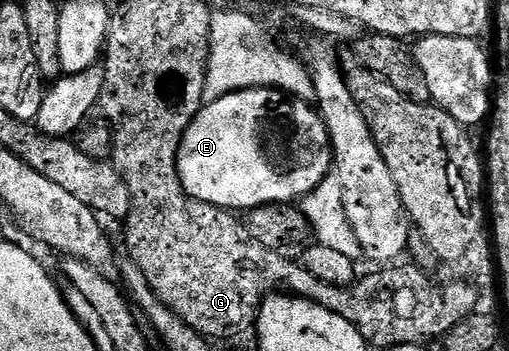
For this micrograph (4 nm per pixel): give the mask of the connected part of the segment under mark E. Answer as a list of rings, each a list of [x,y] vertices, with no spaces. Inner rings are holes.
[[[251,86],[249,90],[237,90],[231,94],[225,94],[222,98],[207,101],[199,110],[198,115],[192,120],[190,127],[184,132],[182,143],[178,149],[178,175],[182,186],[188,194],[196,200],[207,202],[213,206],[220,206],[224,210],[249,212],[257,206],[276,206],[279,204],[294,204],[303,199],[307,194],[325,180],[332,170],[332,147],[330,145],[330,130],[326,127],[321,113],[311,103],[303,98],[291,97],[289,94],[269,86]]]

